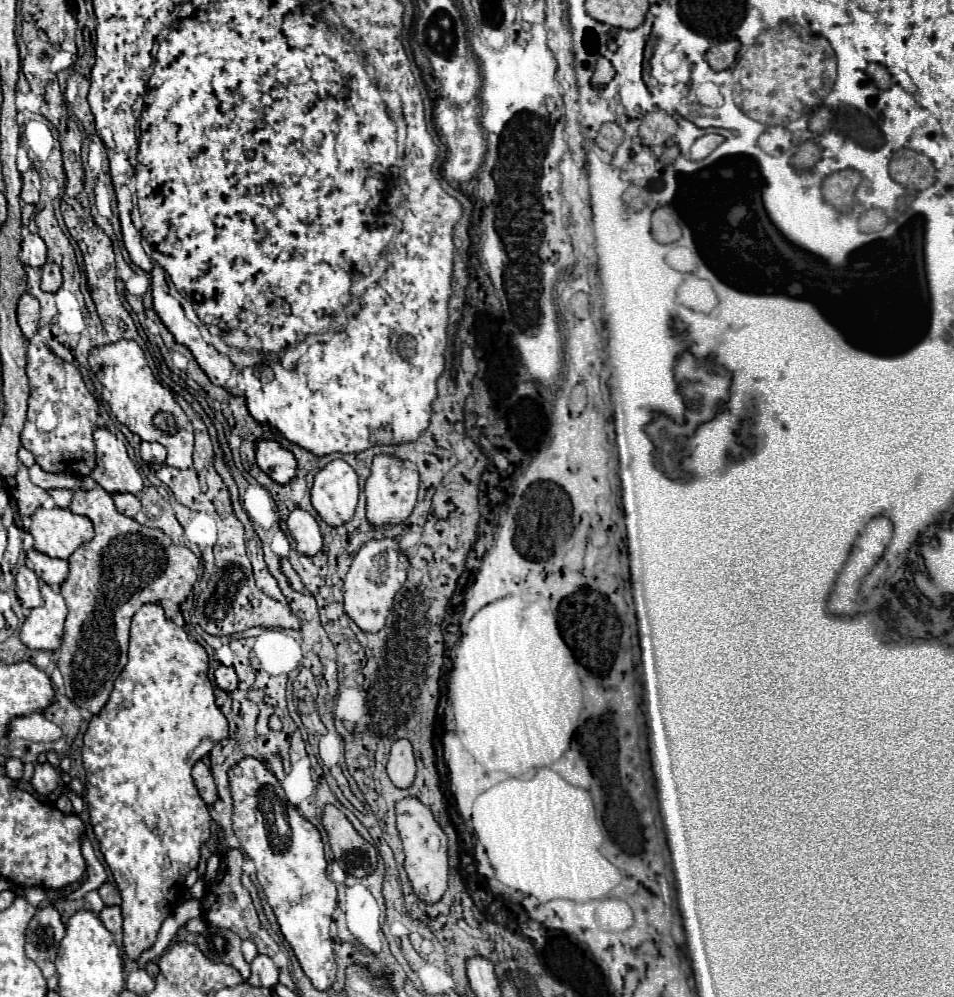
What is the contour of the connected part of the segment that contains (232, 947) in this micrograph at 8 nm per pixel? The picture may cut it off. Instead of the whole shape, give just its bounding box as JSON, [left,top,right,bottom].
[197,926,249,978]

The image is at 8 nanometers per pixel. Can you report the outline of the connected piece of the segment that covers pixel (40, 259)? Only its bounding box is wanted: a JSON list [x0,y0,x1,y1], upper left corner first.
[21,228,47,268]

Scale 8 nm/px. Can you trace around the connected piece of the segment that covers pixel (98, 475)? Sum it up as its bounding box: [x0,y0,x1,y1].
[91,428,143,494]

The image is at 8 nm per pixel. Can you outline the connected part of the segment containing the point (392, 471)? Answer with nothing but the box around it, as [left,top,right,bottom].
[365,454,419,524]

